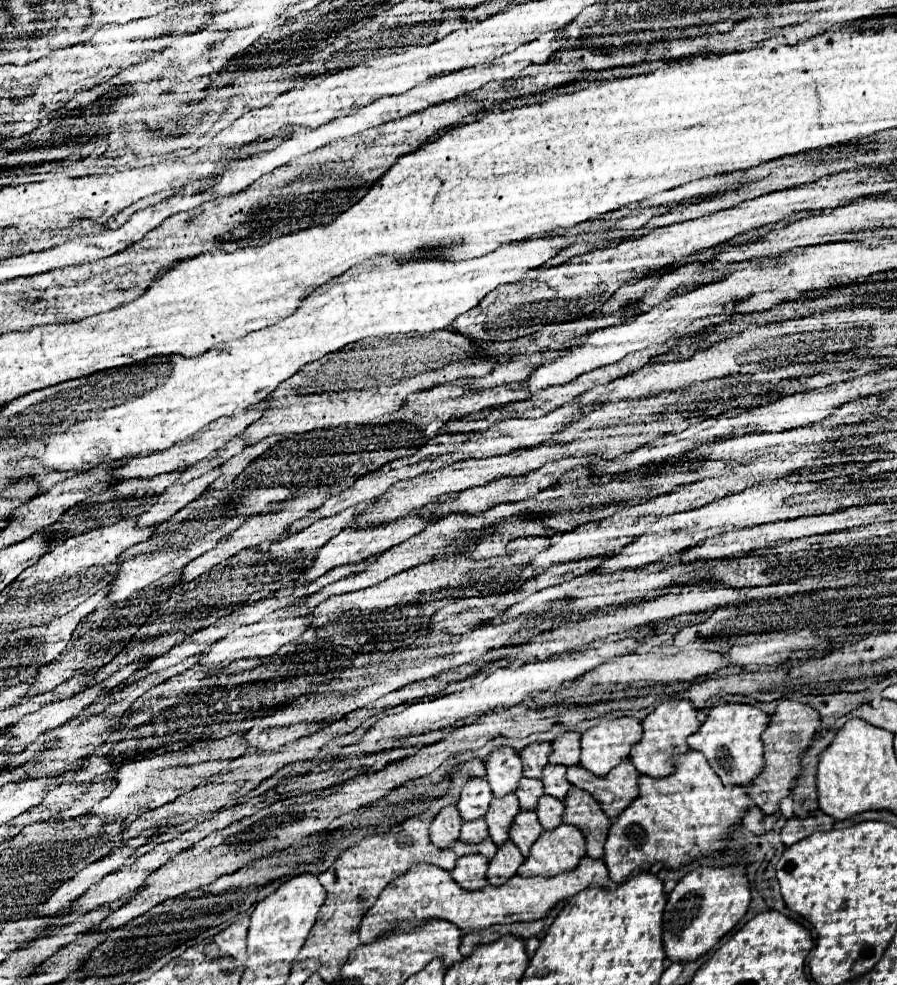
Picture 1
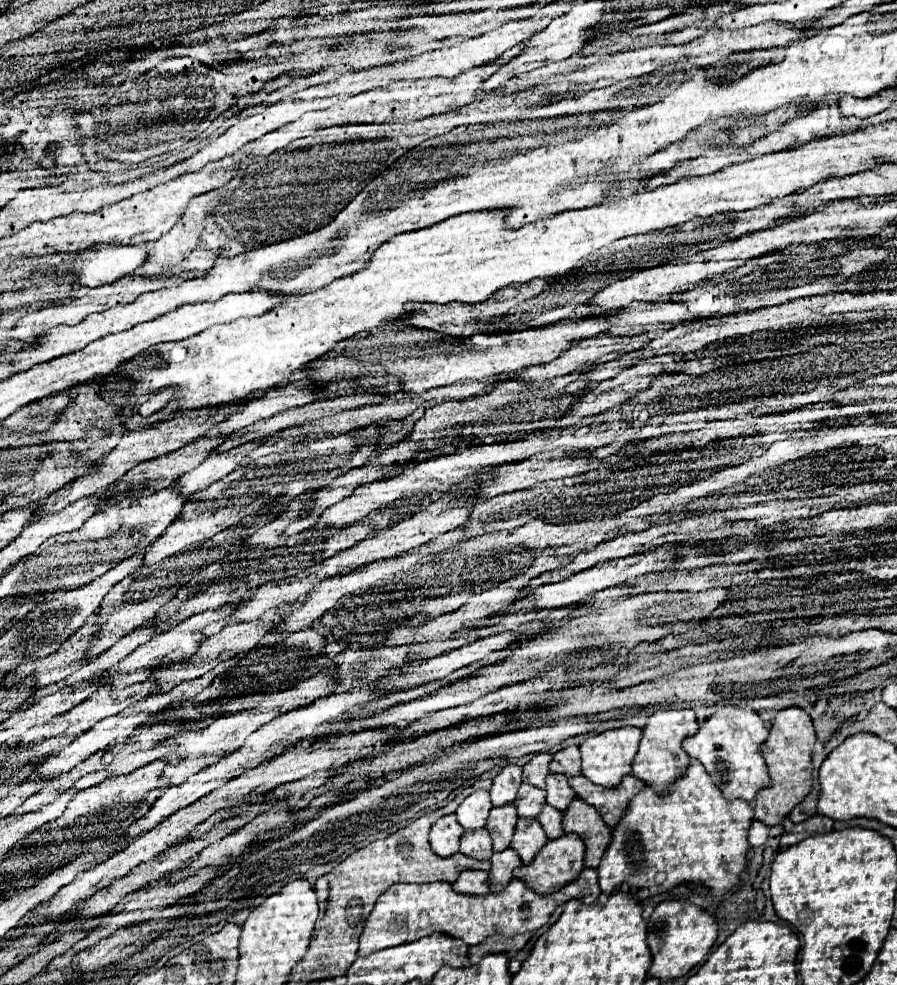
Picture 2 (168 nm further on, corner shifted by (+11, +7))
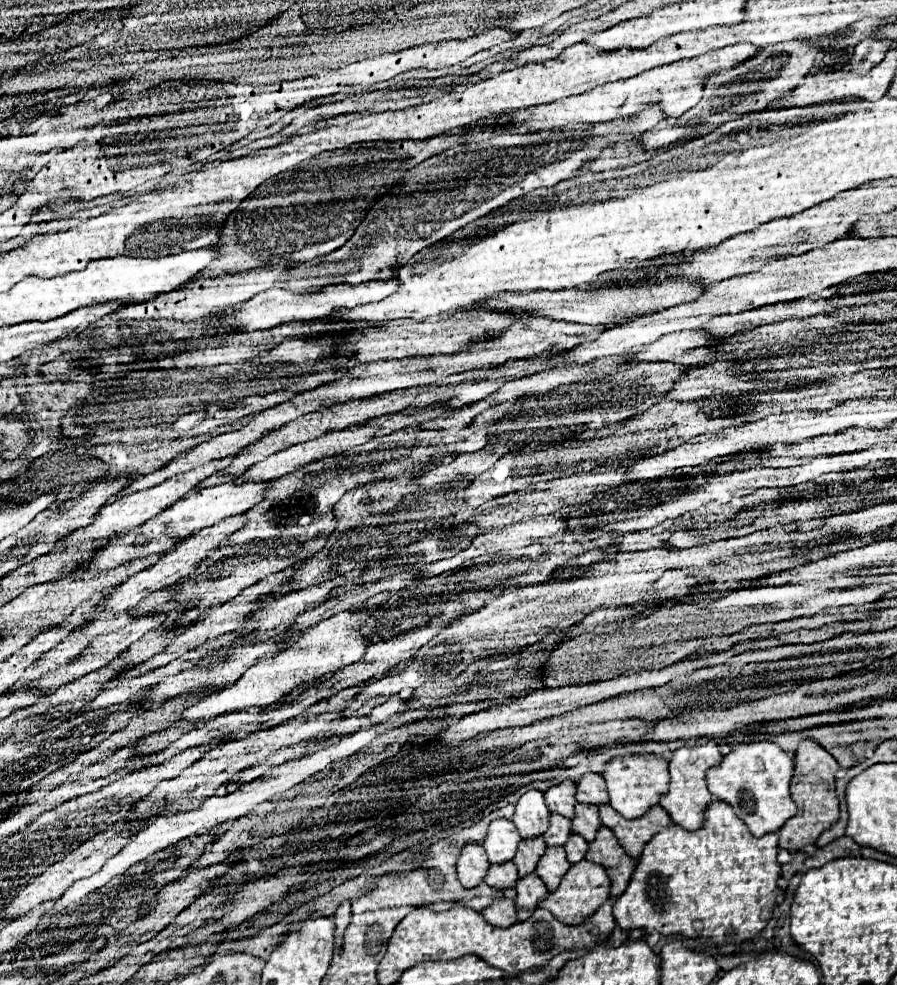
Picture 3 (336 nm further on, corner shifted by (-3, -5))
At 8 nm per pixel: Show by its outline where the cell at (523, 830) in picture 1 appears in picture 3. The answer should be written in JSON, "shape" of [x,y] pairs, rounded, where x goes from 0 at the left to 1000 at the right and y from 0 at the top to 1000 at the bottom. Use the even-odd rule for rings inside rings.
{"shape":[[[610,859],[610,867],[605,867],[605,871],[601,871],[601,879],[599,879],[599,887],[601,891],[608,895],[610,904],[619,904],[625,895],[625,889],[634,883],[634,875],[630,871],[630,863],[628,859]]]}

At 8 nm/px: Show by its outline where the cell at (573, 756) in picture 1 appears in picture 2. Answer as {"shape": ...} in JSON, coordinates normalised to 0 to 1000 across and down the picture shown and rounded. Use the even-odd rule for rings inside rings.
{"shape":[[[634,757],[616,768],[616,774],[612,776],[614,786],[630,786],[632,790],[648,786],[648,765],[643,757]]]}

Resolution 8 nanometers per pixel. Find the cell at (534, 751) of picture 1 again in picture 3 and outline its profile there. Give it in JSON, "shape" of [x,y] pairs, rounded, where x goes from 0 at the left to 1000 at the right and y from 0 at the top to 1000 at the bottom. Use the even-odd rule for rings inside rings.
{"shape":[[[630,792],[621,798],[614,798],[605,804],[610,820],[614,824],[628,826],[630,830],[639,830],[639,818],[641,818],[641,794]]]}

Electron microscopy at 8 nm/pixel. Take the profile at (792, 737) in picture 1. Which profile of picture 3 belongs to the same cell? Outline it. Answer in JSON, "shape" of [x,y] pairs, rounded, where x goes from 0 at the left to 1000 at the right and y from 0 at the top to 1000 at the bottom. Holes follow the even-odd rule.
{"shape":[[[893,751],[889,765],[886,765],[886,782],[882,790],[882,810],[889,816],[886,830],[880,830],[873,837],[873,843],[868,847],[868,861],[875,861],[880,865],[895,863],[900,857],[906,857],[911,849],[922,843],[933,830],[935,830],[935,812],[931,806],[931,784],[935,776],[933,772],[922,765],[909,751]]]}

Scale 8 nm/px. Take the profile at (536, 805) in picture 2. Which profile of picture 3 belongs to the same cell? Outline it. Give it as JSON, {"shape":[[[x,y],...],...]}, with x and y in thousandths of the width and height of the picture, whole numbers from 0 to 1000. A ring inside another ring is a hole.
{"shape":[[[614,824],[612,839],[610,839],[608,847],[605,847],[605,853],[610,855],[610,859],[628,859],[632,855],[634,847],[637,847],[634,830],[628,830],[625,826]]]}

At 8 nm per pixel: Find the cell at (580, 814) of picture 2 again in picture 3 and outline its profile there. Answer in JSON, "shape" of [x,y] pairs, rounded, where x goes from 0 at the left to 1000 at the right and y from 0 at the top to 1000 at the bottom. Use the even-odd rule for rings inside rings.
{"shape":[[[670,839],[666,843],[663,853],[657,855],[657,863],[652,871],[674,881],[681,893],[681,910],[683,912],[692,910],[695,904],[699,902],[699,895],[703,891],[703,885],[708,883],[710,873],[695,863],[690,853],[683,849],[683,845],[677,839]]]}

